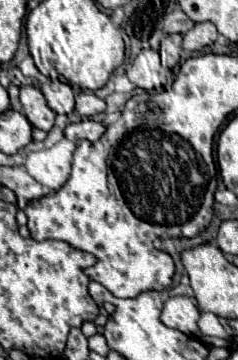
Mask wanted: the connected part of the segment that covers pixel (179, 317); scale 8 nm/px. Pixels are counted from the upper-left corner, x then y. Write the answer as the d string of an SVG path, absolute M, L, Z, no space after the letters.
M171 296L165 302L163 314L161 314L161 322L169 328L177 328L183 334L189 336L201 336L197 320L199 320L201 312L197 310L193 298L189 296Z

